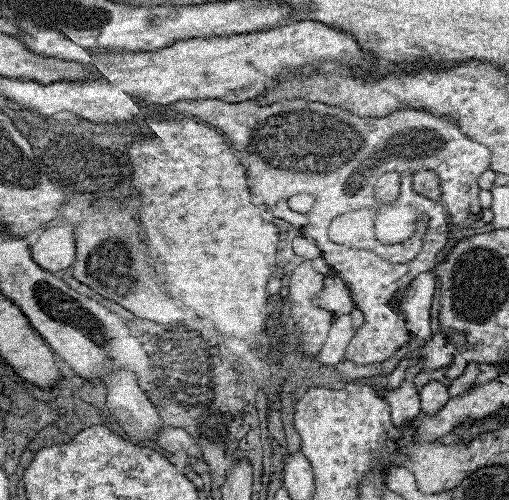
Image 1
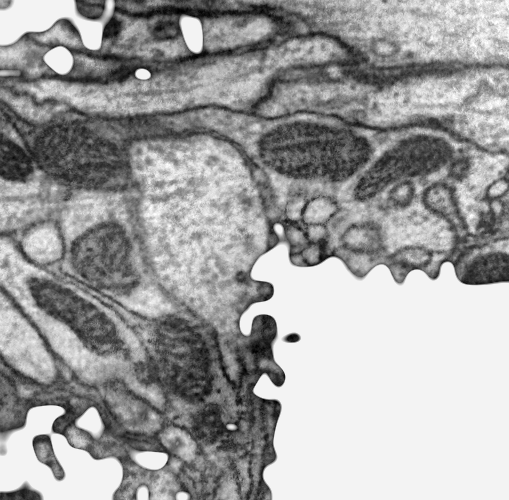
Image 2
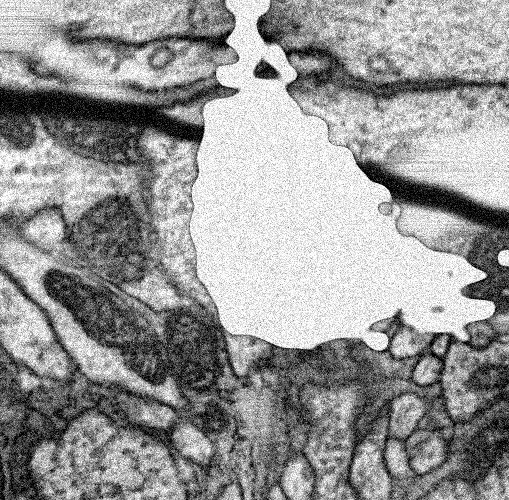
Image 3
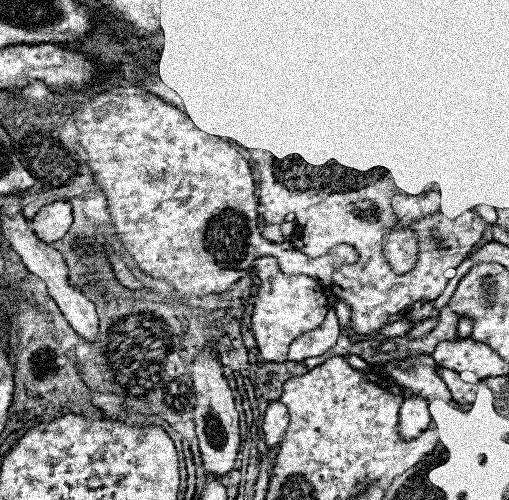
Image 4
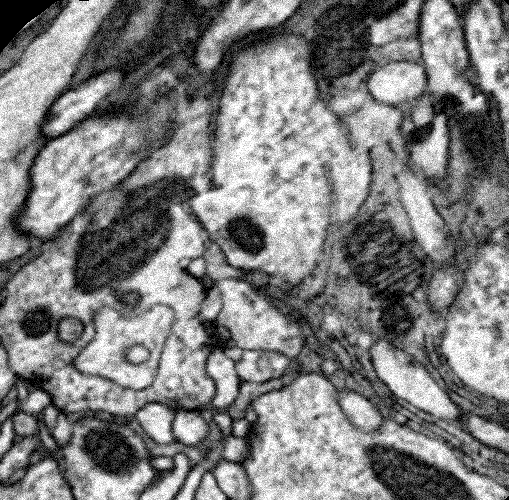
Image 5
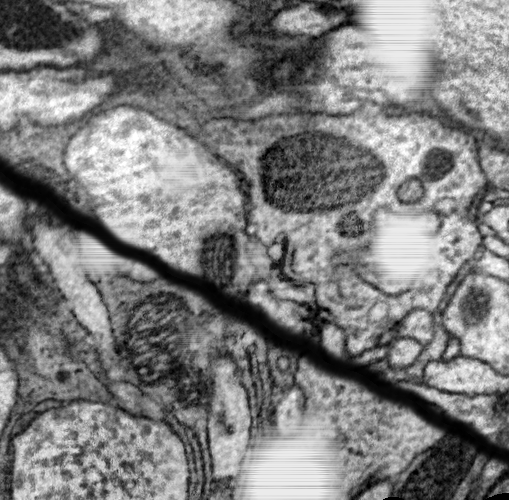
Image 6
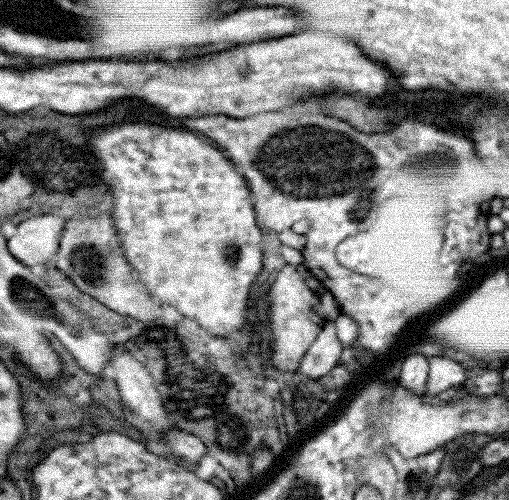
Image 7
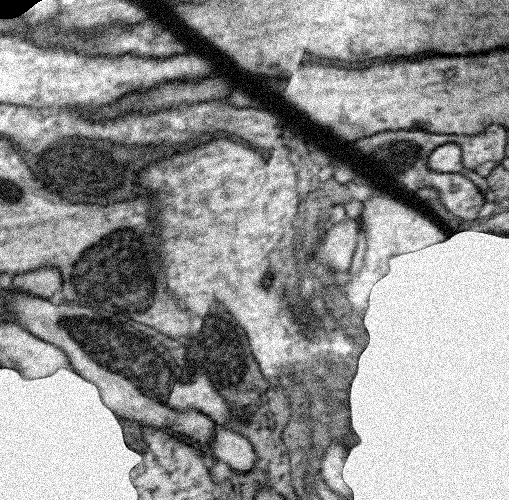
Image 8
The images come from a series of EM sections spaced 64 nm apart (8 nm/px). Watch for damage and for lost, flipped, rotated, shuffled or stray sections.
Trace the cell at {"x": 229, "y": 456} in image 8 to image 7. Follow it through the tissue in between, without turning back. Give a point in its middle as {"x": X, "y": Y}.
{"x": 193, "y": 450}

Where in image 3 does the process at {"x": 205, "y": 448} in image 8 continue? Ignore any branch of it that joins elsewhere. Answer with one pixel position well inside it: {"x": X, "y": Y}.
{"x": 157, "y": 416}

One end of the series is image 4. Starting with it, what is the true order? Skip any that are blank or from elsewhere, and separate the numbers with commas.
4, 6, 5, 7, 1, 2, 3, 8

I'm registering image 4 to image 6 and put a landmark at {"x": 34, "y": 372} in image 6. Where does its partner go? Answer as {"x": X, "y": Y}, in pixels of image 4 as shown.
{"x": 26, "y": 386}

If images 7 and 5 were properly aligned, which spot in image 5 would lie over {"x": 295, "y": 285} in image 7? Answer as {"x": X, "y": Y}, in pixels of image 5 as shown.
{"x": 223, "y": 301}

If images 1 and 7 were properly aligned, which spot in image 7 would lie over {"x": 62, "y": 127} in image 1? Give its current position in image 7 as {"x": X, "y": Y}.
{"x": 39, "y": 122}

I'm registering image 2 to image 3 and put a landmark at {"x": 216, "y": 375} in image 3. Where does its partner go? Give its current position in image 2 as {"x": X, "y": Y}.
{"x": 214, "y": 388}

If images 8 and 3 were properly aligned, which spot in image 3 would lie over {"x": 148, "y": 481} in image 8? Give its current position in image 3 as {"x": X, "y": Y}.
{"x": 117, "y": 479}

